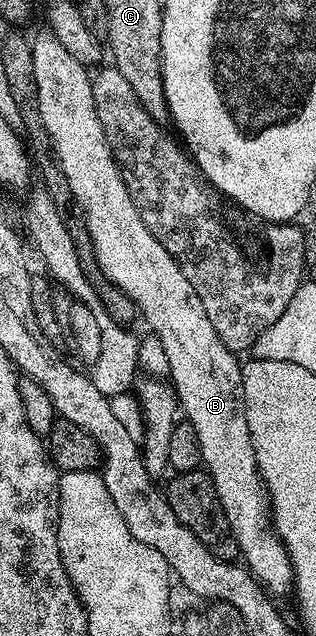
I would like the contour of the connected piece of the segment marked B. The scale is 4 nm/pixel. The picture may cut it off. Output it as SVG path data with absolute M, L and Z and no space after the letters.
M49 31L35 35L32 43L40 118L53 155L64 170L64 178L68 178L77 211L86 222L100 270L132 298L139 317L146 319L146 328L160 340L167 355L169 383L181 411L186 411L185 419L196 430L202 464L214 483L220 506L224 506L245 567L271 597L289 597L294 587L294 567L272 527L270 496L258 472L256 450L252 450L248 430L239 357L216 334L216 326L208 319L200 294L184 278L184 270L180 270L152 230L144 226L144 218L140 218L140 210L136 210L136 202L132 202L132 194L128 194L122 171L110 151L104 126L100 126L87 65L72 58Z

